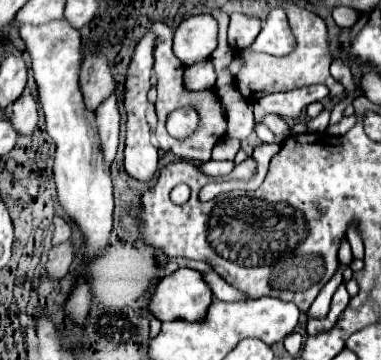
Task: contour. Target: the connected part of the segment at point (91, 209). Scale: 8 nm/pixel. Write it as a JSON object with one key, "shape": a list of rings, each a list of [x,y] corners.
{"shape":[[[65,17],[37,27],[21,25],[19,33],[31,53],[31,69],[37,81],[39,103],[47,119],[47,133],[57,147],[53,165],[57,199],[65,213],[81,227],[87,243],[85,259],[91,261],[105,249],[113,227],[113,183],[111,169],[103,159],[95,111],[85,105],[79,89],[83,61],[81,33]]]}

